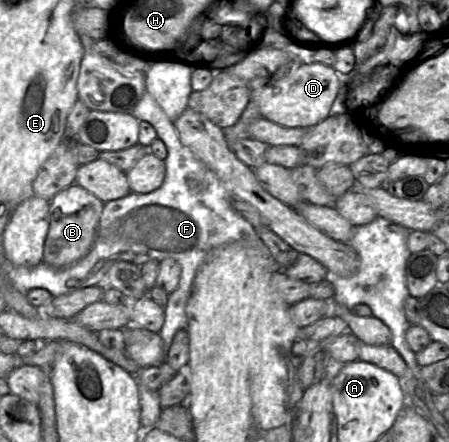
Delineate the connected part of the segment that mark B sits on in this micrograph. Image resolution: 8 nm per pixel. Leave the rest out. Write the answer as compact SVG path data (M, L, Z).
M76 183L58 192L50 200L43 262L54 268L64 268L84 258L94 242L103 206L100 199Z

